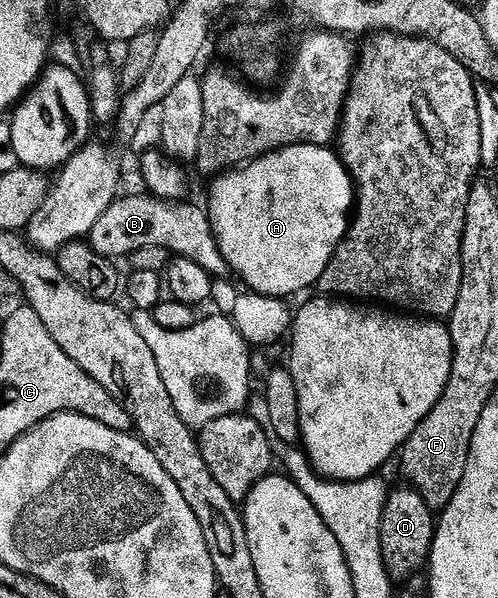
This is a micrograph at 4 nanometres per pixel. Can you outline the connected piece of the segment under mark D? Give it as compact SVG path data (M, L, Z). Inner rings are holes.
M402 485L385 500L381 518L381 552L389 578L394 581L409 579L416 571L424 572L429 562L429 550L433 548L433 534L437 531L435 511L423 501L414 487Z

